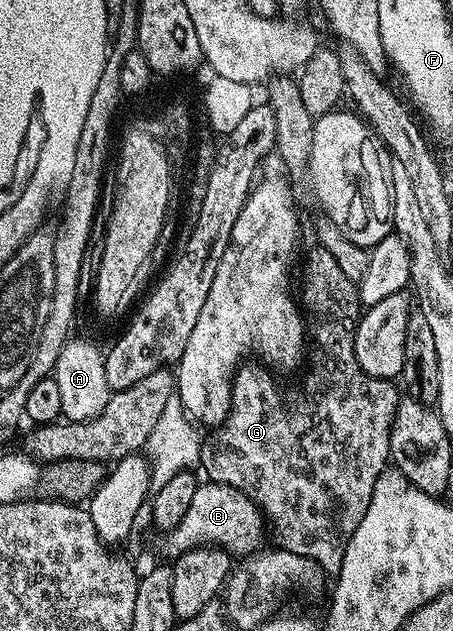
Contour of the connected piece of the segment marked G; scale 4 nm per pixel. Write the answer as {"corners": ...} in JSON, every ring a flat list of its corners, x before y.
{"corners":[[312,247,312,249,307,253,307,266,305,266,303,269,303,301,301,297,301,309,305,314,305,333,309,338,309,361,311,357,311,366,308,367,307,374,305,374,303,377,303,382,300,383,299,389,282,389,282,387,279,386,273,378,271,378,272,370,270,368,264,367,259,363,240,364,239,368,234,370,233,380,231,383,231,410,226,413,222,423,214,426,214,428,208,432,211,434,209,434,207,438,205,436,202,438,201,444,197,450,198,464,201,466,201,468,203,467,205,472,207,472,207,475,205,475,207,481,215,481,218,485,228,485,234,489,240,489,250,501,254,501,255,504,258,505,260,513,262,513,264,518,266,518,266,520,269,522,270,532,272,529,272,531,275,532,276,539,279,540,276,541,278,548,284,549,285,551,293,551,293,555,305,555,309,559,313,559,316,563,319,564,320,567,323,568,324,574,327,575,337,575,341,571,341,563,343,562,343,556,347,550,349,539,353,535,353,531,357,531,357,527,361,523,361,519,365,519,365,511,369,507,369,499,373,495,373,487,377,483,377,479,380,477,380,475,383,474,384,469,388,468,389,458,391,456,389,435,391,434,391,425,393,422,395,422,395,412,397,411,397,407,399,406,399,402,401,400,401,393,399,394,398,391,395,390,396,382,394,380,385,377,370,377,370,375,365,371,361,371,361,367,357,363,357,359,355,358,355,326,357,324,357,312,355,313,355,305,358,306,359,304,360,299,357,292,356,282,351,281,349,279,349,275,345,275,345,271,341,271,341,267,337,267,337,259,333,259,333,255,329,255,329,251,325,251,324,249,320,249,318,247]]}

